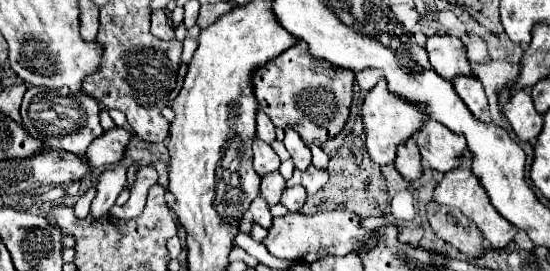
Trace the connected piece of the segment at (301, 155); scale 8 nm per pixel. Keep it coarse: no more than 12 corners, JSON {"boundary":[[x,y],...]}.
{"boundary":[[293,129],[285,131],[285,147],[295,169],[305,171],[311,151]]}

